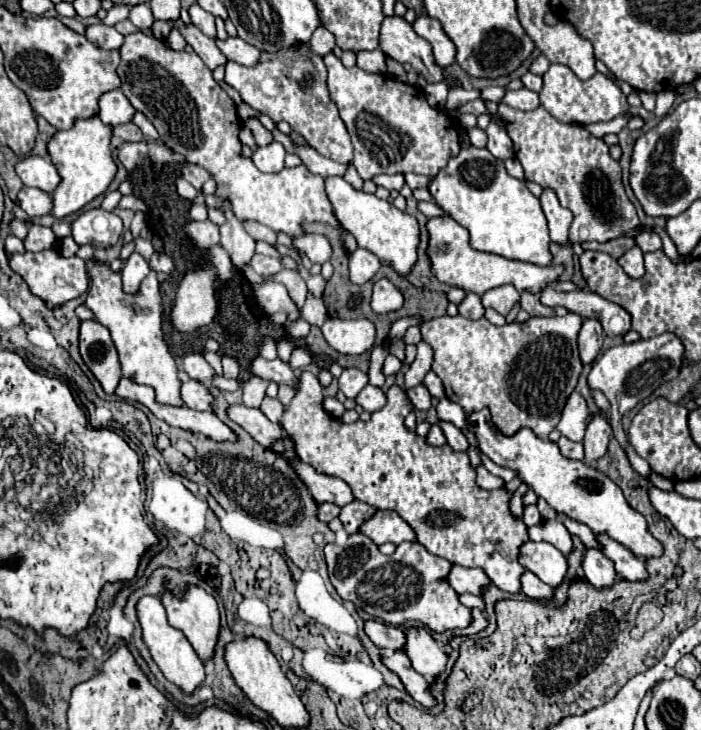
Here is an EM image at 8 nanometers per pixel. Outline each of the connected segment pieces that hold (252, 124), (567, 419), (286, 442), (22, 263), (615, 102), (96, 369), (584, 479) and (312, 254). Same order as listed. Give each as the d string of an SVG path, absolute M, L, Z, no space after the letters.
M248 118L244 122L244 126L250 128L252 134L254 134L255 142L258 146L266 146L273 142L272 133L266 129L258 120L254 118Z
M574 390L562 410L562 418L558 422L558 430L570 438L580 442L584 438L584 430L586 430L586 418L588 418L588 408L586 408L586 400Z
M286 436L286 438L280 438L280 444L284 446L282 450L282 456L288 460L288 464L296 470L296 474L300 476L300 480L308 486L312 498L322 504L322 502L332 502L336 506L344 506L348 502L354 500L352 496L352 490L350 486L336 478L336 476L328 476L328 474L320 474L316 472L310 464L302 462L296 454L296 448L294 448L294 442L292 442L292 436Z
M42 250L42 252L24 252L24 254L12 254L8 258L10 268L20 274L24 278L24 282L28 284L30 292L34 296L38 296L40 300L44 300L50 308L54 306L62 306L72 298L78 298L80 294L84 294L88 290L88 276L86 276L86 262L70 256L64 258L60 256L56 250Z
M550 64L548 72L544 74L544 88L540 92L540 104L546 108L554 118L566 124L590 124L590 122L606 122L612 120L628 110L626 94L604 74L596 72L590 80L582 82L568 66L564 64Z
M96 320L80 322L80 356L96 380L102 384L106 394L112 394L122 372L116 354L116 346L108 334L106 326Z
M478 410L476 414L466 416L468 430L476 436L478 448L498 466L510 468L518 474L518 478L528 484L540 498L544 498L556 512L564 512L566 516L586 524L592 532L606 532L612 540L620 542L638 558L650 558L662 554L662 544L648 532L648 524L644 516L632 510L622 496L620 488L602 472L588 466L580 460L570 460L562 456L556 442L538 438L532 430L520 428L516 434L506 436L492 426L490 410Z
M302 234L300 238L292 238L292 244L296 250L300 250L312 262L318 262L318 264L324 264L332 254L330 242L322 234Z

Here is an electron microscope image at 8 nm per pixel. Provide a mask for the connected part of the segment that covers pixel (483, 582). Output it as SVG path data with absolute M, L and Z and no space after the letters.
M452 564L452 570L448 572L448 584L456 592L470 592L480 596L482 588L490 584L490 578L480 568L464 568L464 566Z

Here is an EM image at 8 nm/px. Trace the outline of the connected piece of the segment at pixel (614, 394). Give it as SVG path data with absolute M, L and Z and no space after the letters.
M666 332L666 334L660 334L660 336L654 336L654 338L648 338L648 340L638 340L638 342L632 342L632 344L620 344L620 346L614 346L614 348L608 348L594 364L592 364L592 370L588 374L588 386L590 390L600 390L608 400L610 400L610 416L612 416L612 428L614 428L614 438L620 442L620 446L624 446L624 452L632 464L632 468L642 474L642 476L648 476L650 474L650 466L646 460L642 460L634 448L628 444L628 438L626 438L626 432L620 428L620 418L624 412L632 410L634 406L638 406L640 402L644 402L648 396L654 394L654 390L676 378L678 372L680 372L680 360L682 360L682 352L684 352L684 346L682 342Z

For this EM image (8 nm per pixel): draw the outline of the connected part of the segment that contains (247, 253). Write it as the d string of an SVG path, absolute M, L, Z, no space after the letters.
M205 195L205 202L208 206L216 206L216 208L222 208L226 212L228 222L224 226L220 226L220 244L230 254L236 270L244 274L246 266L250 264L250 260L254 256L254 246L256 246L254 238L242 228L240 220L228 210L228 206L224 202L218 202L216 196Z

